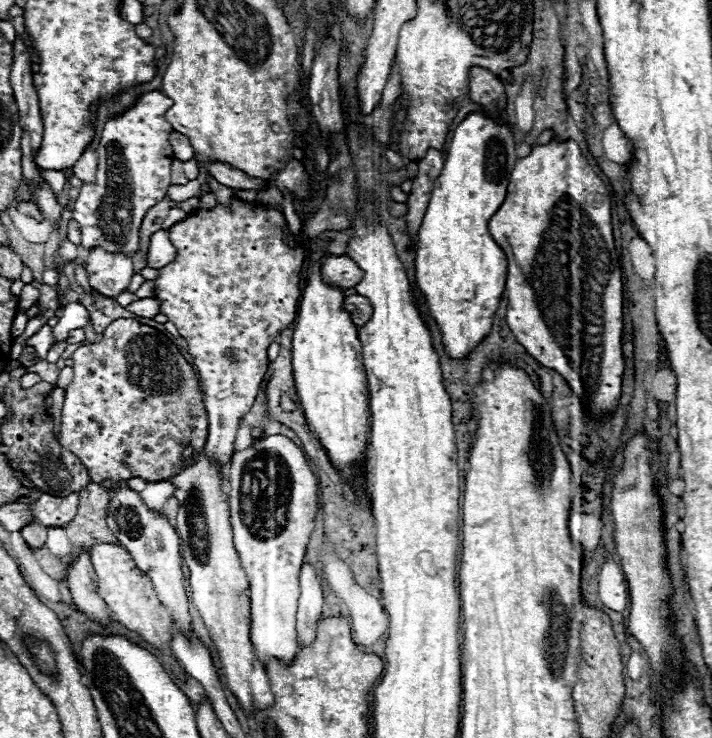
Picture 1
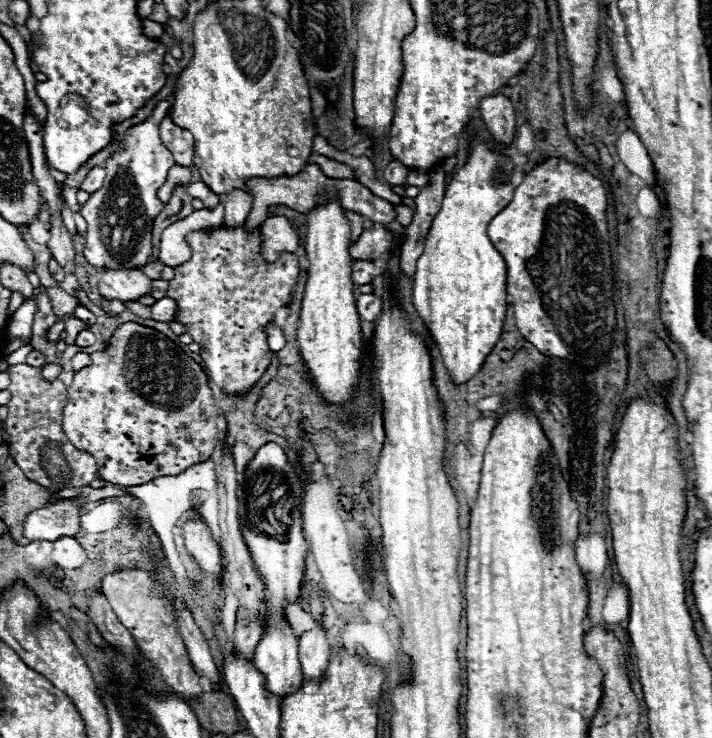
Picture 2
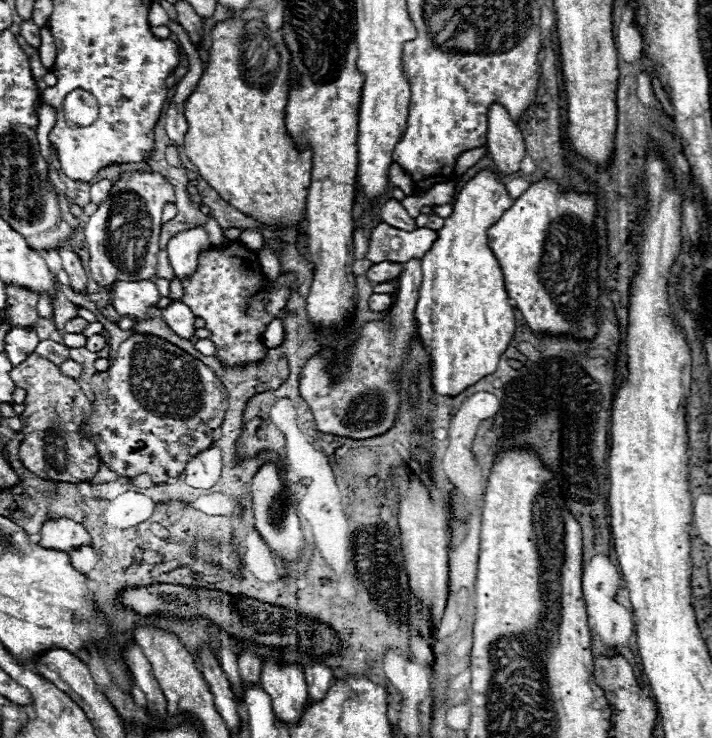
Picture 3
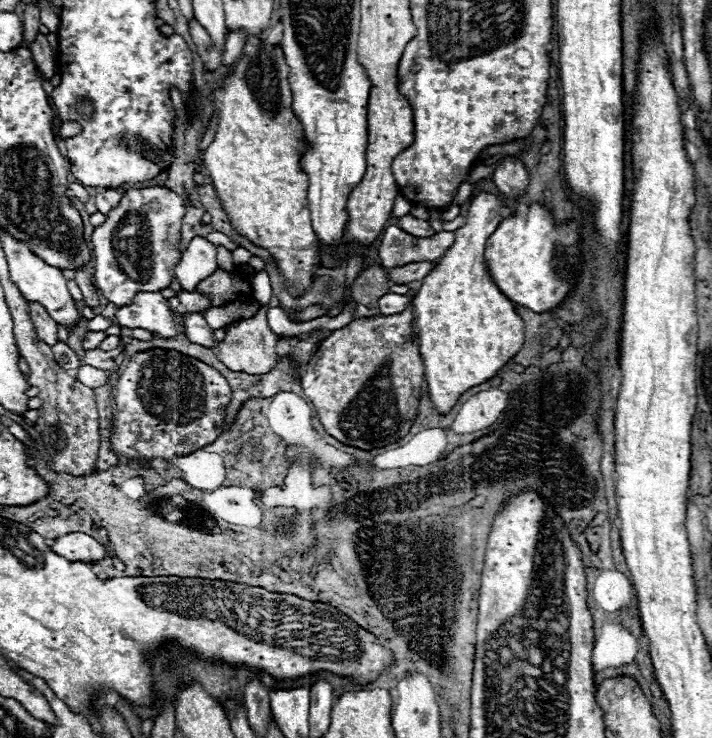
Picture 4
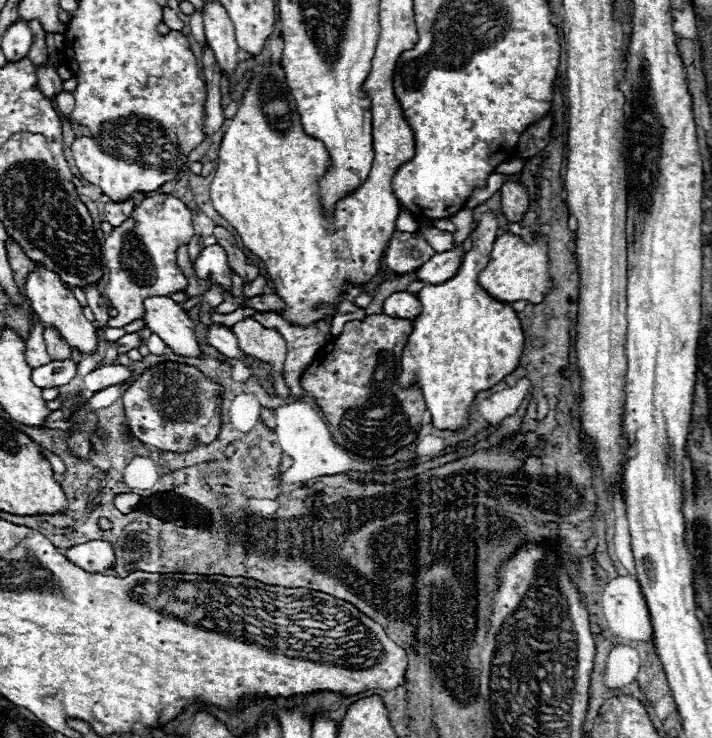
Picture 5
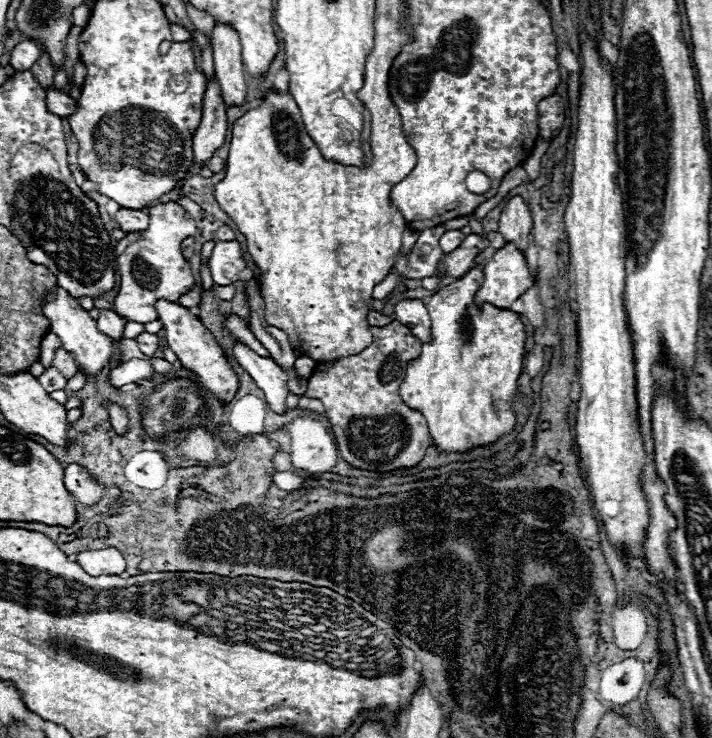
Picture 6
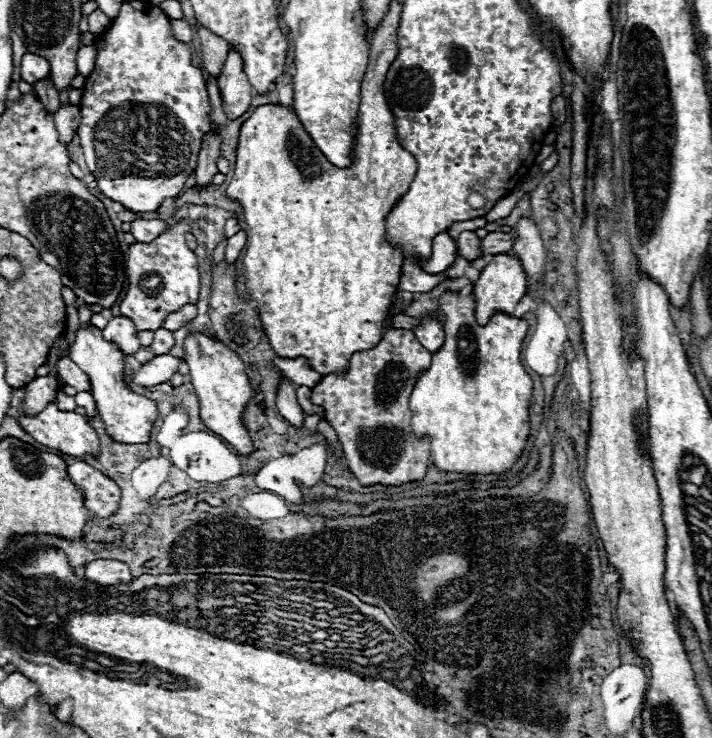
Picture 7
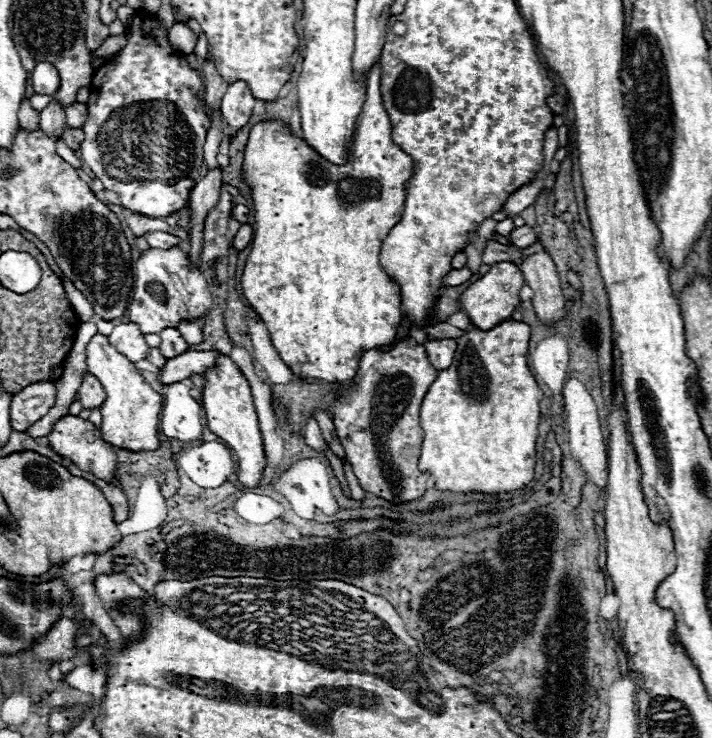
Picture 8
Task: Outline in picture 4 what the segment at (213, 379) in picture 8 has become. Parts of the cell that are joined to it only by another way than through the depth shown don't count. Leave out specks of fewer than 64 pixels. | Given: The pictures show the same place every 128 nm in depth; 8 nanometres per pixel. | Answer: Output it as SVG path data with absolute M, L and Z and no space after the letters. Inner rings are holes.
M140 292L134 304L116 310L116 322L126 328L144 328L162 338L178 336L174 310L160 292Z

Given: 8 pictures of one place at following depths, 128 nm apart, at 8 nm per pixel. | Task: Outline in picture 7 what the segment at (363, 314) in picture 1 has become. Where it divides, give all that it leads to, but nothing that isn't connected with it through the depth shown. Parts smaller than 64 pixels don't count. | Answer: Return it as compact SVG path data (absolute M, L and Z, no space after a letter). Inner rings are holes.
M422 320L422 326L416 328L414 334L430 354L440 350L440 346L444 344L444 330L436 320Z

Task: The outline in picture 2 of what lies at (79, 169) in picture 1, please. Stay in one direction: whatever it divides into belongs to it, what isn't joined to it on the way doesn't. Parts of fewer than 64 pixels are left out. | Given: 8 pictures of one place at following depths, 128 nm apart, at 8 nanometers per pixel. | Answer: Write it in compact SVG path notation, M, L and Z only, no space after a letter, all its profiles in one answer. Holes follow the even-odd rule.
M94 168L94 170L90 170L90 174L86 176L86 180L80 184L80 188L82 188L84 192L92 194L92 192L100 190L100 186L104 184L104 176L106 176L106 172L104 172L102 168Z

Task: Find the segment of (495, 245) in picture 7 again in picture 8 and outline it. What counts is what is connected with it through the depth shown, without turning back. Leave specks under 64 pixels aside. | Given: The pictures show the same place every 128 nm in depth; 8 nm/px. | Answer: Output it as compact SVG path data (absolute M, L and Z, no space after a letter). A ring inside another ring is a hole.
M522 226L522 228L516 228L512 234L510 234L510 244L514 246L520 246L520 248L528 248L532 246L534 242L538 242L538 234L532 226Z

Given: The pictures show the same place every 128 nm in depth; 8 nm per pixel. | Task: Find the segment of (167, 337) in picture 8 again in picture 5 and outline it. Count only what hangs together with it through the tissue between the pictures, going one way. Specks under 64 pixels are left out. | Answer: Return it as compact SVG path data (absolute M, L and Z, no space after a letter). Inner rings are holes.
M132 332L132 334L122 336L122 338L116 342L116 346L118 346L118 352L128 352L128 350L132 350L132 348L138 348L140 342L142 342L142 338L140 338L136 332Z

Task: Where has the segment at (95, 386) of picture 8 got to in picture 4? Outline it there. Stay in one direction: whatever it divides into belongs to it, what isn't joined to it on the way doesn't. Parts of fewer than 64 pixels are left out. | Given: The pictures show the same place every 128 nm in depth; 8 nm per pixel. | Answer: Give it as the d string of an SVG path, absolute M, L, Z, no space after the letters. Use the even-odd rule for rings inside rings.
M30 302L30 316L36 328L36 334L42 342L46 342L48 346L54 346L58 342L58 326L56 322L48 316L48 312L44 310L44 306Z

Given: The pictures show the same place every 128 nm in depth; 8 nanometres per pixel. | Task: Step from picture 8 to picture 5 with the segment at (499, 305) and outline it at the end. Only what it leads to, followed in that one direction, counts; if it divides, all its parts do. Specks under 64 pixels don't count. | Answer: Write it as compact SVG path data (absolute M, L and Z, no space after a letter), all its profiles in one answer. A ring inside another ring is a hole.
M502 234L496 238L490 262L480 272L480 286L500 302L516 302L528 300L532 304L540 304L548 294L550 276L548 276L548 248L546 238L534 236L532 244L526 244L518 234Z

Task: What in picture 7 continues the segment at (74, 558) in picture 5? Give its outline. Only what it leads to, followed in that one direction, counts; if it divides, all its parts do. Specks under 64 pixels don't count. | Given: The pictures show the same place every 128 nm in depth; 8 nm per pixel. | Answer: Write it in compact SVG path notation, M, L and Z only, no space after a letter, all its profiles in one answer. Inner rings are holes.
M94 560L94 562L86 564L86 578L100 586L132 582L132 574L130 574L128 566L118 560Z

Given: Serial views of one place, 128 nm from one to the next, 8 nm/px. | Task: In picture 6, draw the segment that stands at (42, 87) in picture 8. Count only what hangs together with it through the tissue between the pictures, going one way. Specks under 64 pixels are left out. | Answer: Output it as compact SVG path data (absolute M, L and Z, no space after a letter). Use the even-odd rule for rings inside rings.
M22 40L14 50L10 58L10 66L18 72L30 70L40 58L40 48L32 40Z

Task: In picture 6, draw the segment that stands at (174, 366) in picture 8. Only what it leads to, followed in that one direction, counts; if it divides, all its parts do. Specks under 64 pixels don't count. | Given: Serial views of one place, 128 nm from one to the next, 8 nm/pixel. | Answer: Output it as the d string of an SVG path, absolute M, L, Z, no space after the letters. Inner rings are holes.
M128 360L124 364L120 364L118 368L110 370L110 382L114 386L126 386L138 380L150 380L156 374L154 366L146 360Z

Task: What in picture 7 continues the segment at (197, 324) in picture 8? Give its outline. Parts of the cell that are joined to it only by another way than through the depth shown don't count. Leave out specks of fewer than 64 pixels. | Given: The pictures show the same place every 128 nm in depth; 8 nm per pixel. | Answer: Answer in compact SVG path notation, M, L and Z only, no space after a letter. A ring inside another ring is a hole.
M186 304L186 306L182 306L178 312L174 312L174 314L168 314L168 318L166 318L166 322L164 322L164 328L166 330L178 330L178 328L182 328L182 326L186 326L188 322L192 322L194 318L196 318L196 306L190 306L190 304Z

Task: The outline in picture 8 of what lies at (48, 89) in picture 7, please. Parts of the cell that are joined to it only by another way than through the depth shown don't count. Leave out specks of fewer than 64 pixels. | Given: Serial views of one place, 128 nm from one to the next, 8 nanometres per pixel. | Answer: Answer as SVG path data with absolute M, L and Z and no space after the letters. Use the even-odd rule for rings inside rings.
M50 102L42 112L40 112L40 128L46 136L56 136L56 140L62 138L64 128L66 128L66 116L64 108L58 106L56 102Z

